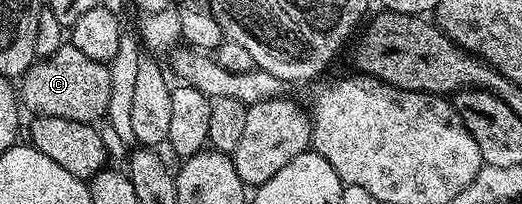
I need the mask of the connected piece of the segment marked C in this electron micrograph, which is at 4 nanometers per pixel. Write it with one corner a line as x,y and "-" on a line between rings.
64,44
57,52
53,52
48,58
40,58
34,66
28,68
27,73
22,75
21,83
17,90
18,97
22,105
27,106
35,116
61,116
65,120
74,122
98,123
98,118
102,119
109,108
109,96
111,95
111,68
106,62
89,60
89,56
77,52
77,48
70,44

